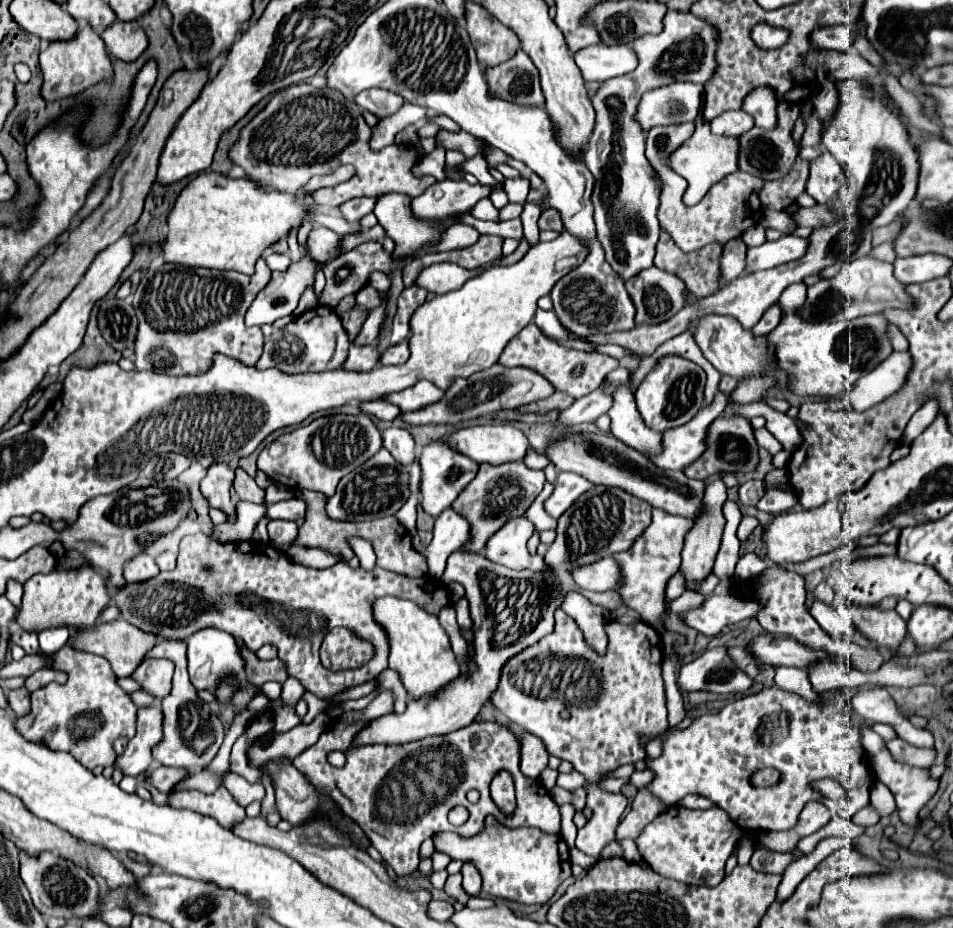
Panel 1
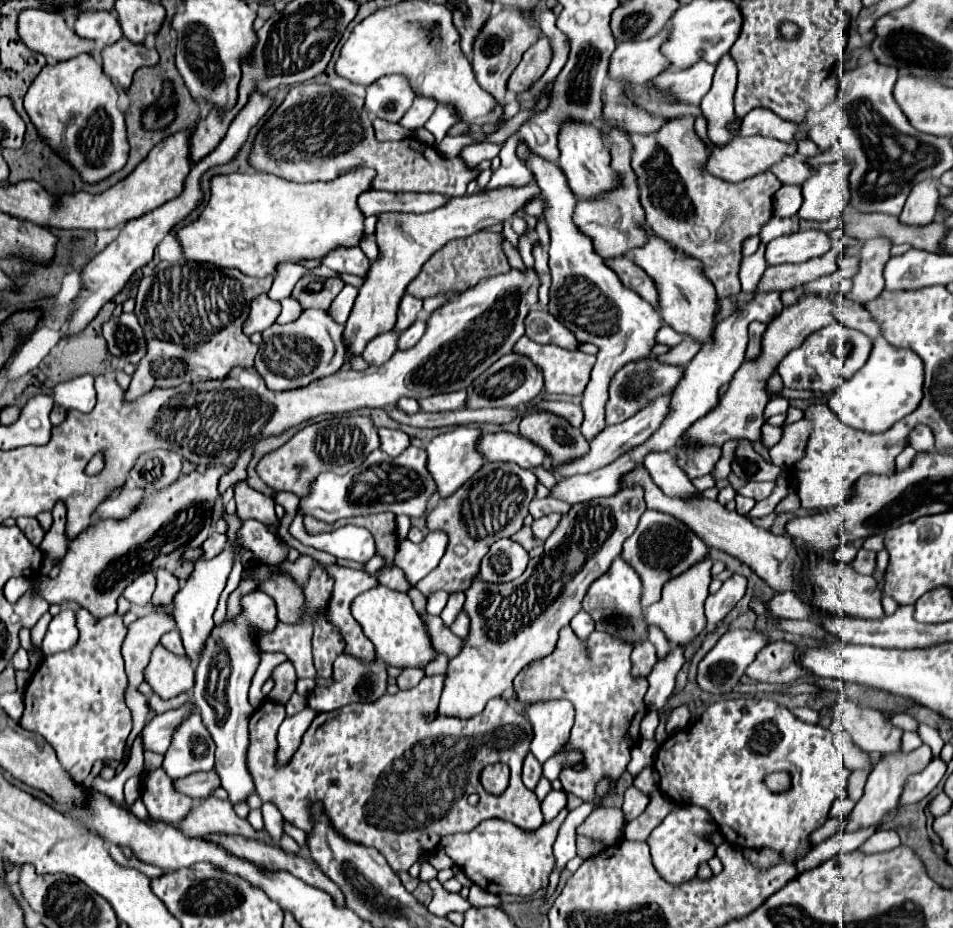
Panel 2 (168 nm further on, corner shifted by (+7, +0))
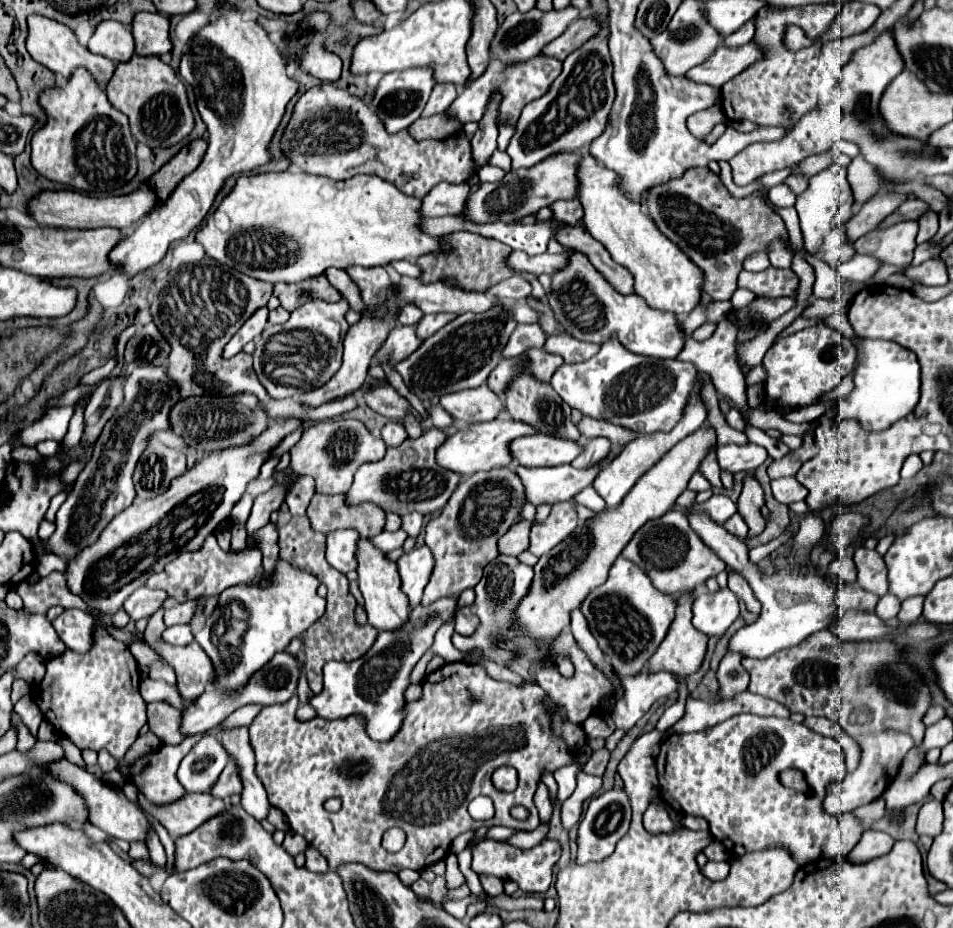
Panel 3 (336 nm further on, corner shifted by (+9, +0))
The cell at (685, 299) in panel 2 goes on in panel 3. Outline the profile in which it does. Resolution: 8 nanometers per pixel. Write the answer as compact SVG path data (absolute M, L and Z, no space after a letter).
M581 152L583 164L579 164L579 202L583 206L583 224L595 240L601 240L617 264L631 270L635 278L635 294L643 296L645 302L661 312L671 312L679 318L687 316L701 302L703 272L687 260L681 248L677 248L667 236L659 232L649 216L641 210L641 204L631 200L621 184L619 174L599 166L589 154Z

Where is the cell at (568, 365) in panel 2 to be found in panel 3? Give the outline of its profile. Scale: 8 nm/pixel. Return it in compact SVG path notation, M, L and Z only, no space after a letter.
M563 332L557 336L549 336L545 342L545 350L551 354L559 354L565 360L565 364L569 364L569 362L573 364L573 362L585 362L585 360L593 358L599 352L599 346L591 344L591 342L575 340L573 336Z

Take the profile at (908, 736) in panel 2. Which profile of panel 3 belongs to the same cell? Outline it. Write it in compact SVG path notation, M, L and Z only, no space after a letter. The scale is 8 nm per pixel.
M887 730L885 734L865 738L865 742L859 742L859 746L863 750L859 768L853 774L847 774L843 782L831 784L827 790L827 798L825 798L823 806L833 816L839 816L843 812L851 812L857 806L869 804L871 800L881 796L885 792L885 788L889 786L889 782L893 780L893 776L897 774L897 768L901 764L899 760L903 760L903 756L914 746L914 741L909 734Z

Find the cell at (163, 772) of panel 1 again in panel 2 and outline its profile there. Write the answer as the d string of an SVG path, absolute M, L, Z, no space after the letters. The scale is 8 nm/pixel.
M197 772L193 776L187 776L185 780L177 780L175 788L179 792L185 792L193 800L201 800L211 796L221 786L221 780L217 772Z

